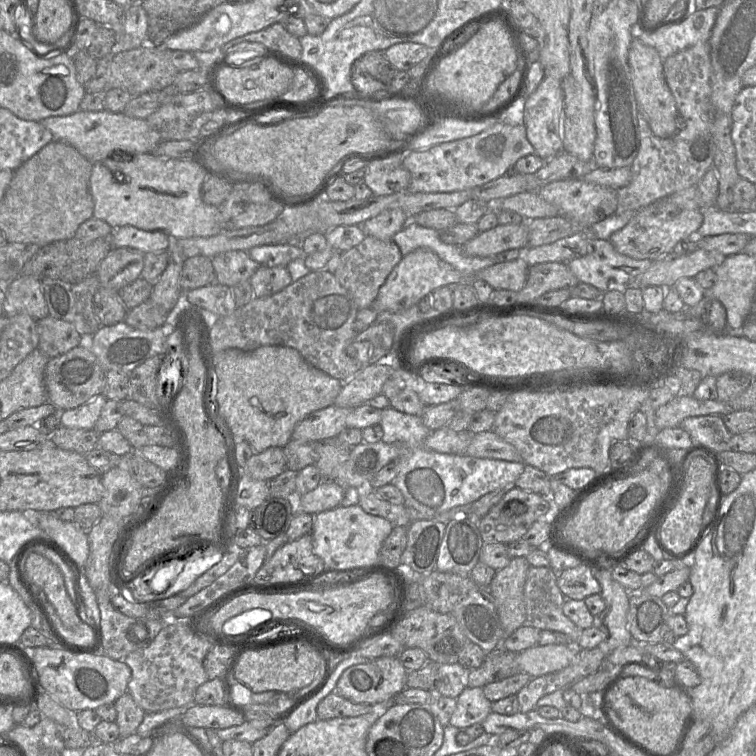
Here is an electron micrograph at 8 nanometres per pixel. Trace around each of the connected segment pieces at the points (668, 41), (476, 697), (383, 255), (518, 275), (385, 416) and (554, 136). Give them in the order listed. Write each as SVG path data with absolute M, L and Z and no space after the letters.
M719 7L696 10L677 25L660 28L654 33L645 33L638 38L657 50L662 60L672 54L695 45L700 40L709 40Z
M466 687L457 697L457 705L449 725L459 729L481 724L492 712L492 702L484 695L481 687Z
M366 236L360 244L341 253L340 264L334 275L350 293L358 309L369 308L376 299L379 289L402 257L403 255L393 239L380 240Z
M521 256L515 260L495 263L476 273L476 279L487 282L494 290L510 290L518 293L528 277L529 265Z
M392 407L381 410L382 441L400 443L404 453L398 457L398 474L391 482L403 494L404 505L412 521L432 520L455 507L471 505L487 493L508 491L515 487L525 464L505 460L476 458L465 453L438 453L425 447L431 431L417 415L402 413Z
M544 77L537 89L526 98L522 114L527 139L535 149L536 155L548 161L563 150L565 108L562 82L551 77Z

